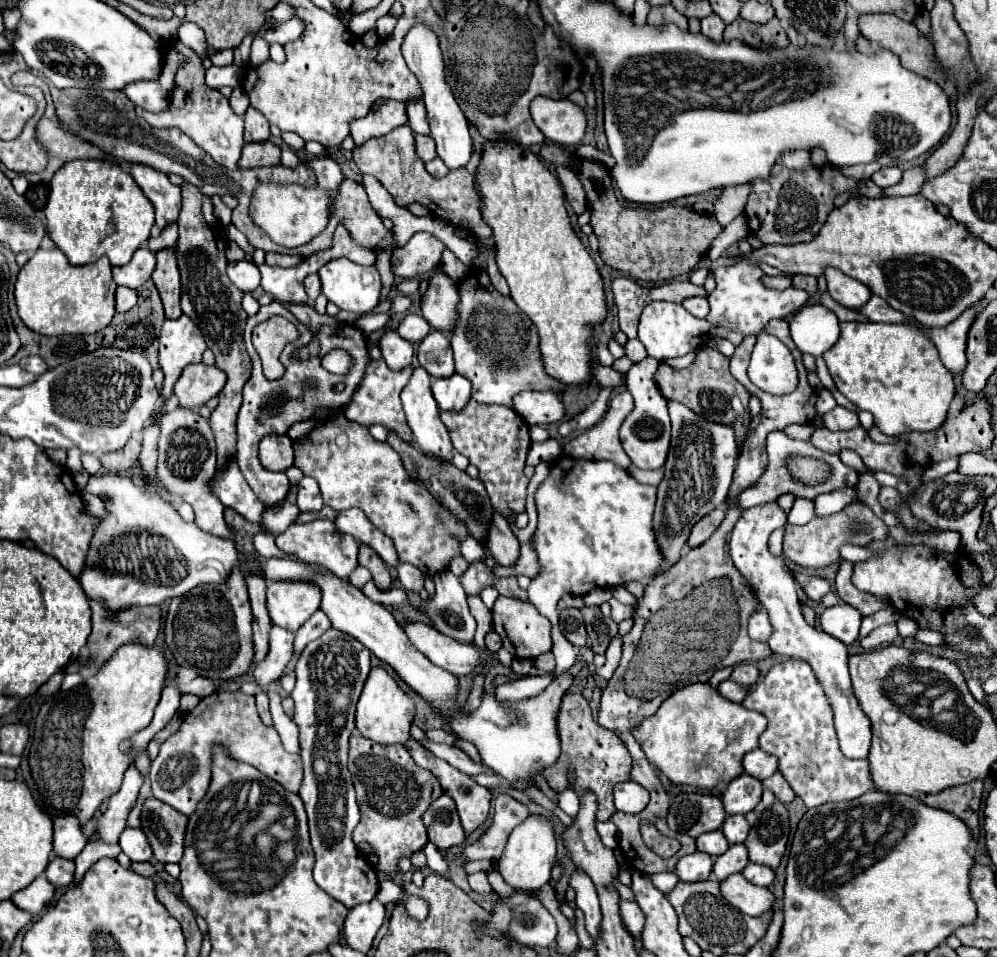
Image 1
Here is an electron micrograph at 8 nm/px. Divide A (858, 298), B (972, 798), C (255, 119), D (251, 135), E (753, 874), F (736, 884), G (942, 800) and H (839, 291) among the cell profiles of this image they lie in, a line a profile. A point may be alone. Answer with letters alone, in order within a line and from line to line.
A H
B G
C D
E
F

